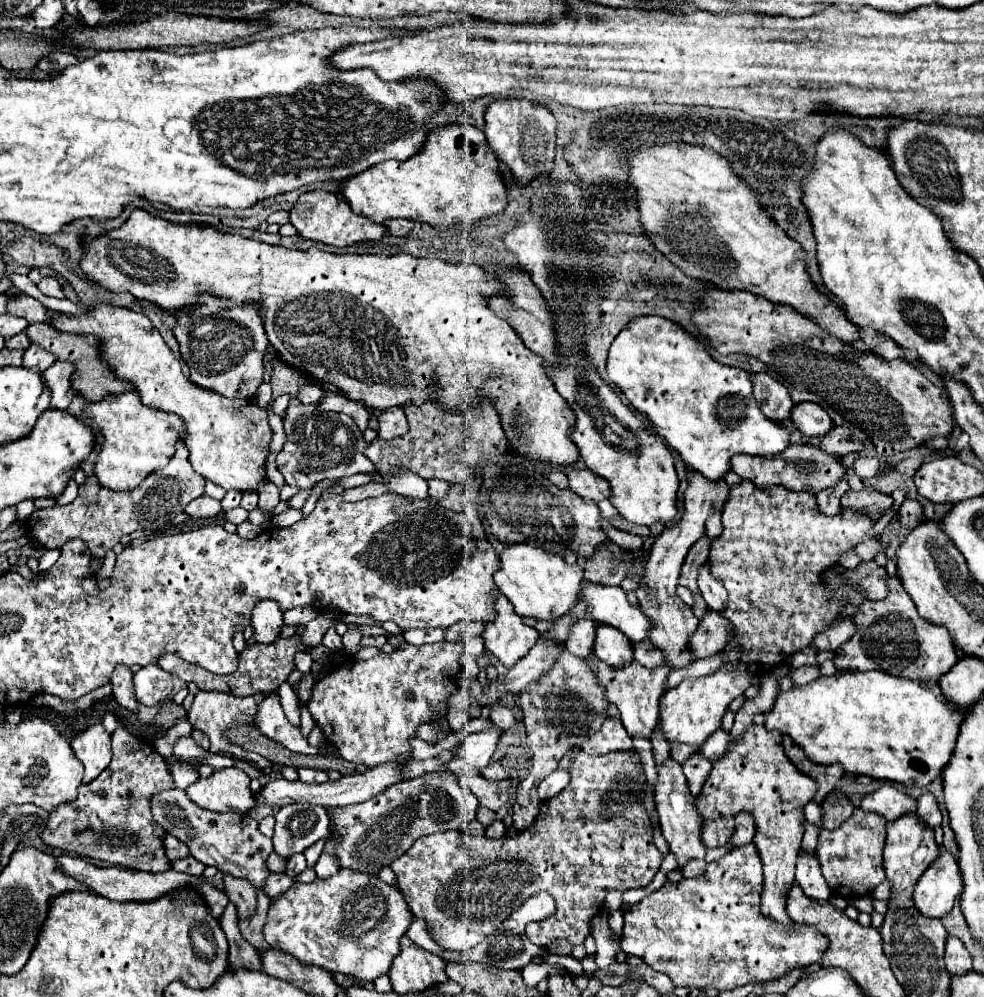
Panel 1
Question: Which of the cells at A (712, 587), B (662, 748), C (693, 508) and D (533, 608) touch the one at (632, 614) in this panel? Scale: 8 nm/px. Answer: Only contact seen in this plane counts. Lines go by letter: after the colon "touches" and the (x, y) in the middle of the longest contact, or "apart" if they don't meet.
A: apart
B: apart
C: touches (647, 618)
D: touches (579, 592)

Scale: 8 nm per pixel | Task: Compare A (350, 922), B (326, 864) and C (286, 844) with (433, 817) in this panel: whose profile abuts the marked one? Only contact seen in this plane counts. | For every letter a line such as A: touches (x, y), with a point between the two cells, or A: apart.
A: touches (358, 871)
B: touches (335, 855)
C: touches (329, 822)

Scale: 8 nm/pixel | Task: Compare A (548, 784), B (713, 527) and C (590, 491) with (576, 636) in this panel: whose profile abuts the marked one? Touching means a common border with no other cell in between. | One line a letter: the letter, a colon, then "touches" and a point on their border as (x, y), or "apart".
A: apart
B: apart
C: apart

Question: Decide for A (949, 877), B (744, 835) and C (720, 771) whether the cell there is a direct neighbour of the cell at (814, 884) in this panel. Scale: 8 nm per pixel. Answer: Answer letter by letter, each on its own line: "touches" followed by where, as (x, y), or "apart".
A: apart
B: apart
C: touches (795, 867)

